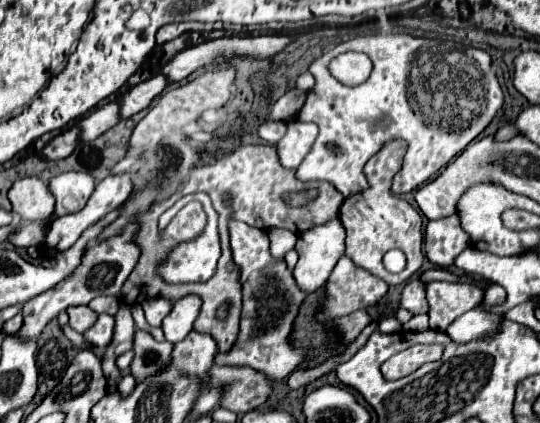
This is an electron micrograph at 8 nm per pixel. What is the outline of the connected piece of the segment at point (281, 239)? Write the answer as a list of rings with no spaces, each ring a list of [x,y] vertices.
[[[272,228],[268,232],[268,236],[270,236],[270,252],[274,258],[284,258],[284,254],[288,250],[292,250],[298,240],[296,234],[292,234],[290,230],[284,230],[284,228]]]

